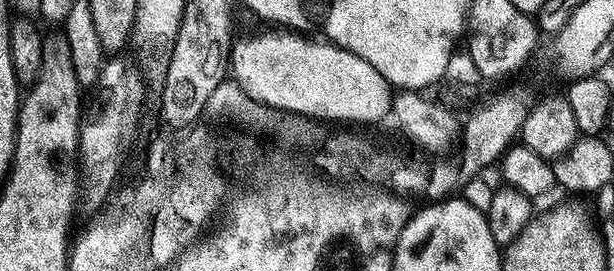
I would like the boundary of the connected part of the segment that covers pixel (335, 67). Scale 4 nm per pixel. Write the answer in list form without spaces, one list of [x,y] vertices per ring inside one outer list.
[[[277,33],[281,34],[267,34],[249,44],[232,45],[231,78],[247,96],[271,109],[325,124],[381,122],[390,117],[394,87],[367,60],[340,46],[303,42],[296,35]]]

